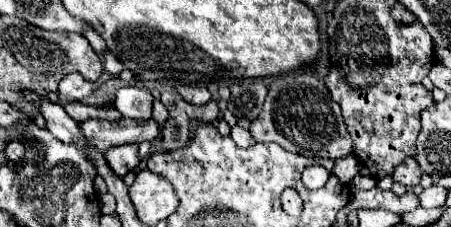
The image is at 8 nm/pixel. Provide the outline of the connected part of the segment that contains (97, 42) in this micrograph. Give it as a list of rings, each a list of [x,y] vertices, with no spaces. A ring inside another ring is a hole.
[[[88,28],[88,30],[84,32],[84,36],[90,40],[90,44],[92,44],[92,48],[94,48],[96,54],[102,54],[102,50],[106,50],[106,44],[104,44],[104,40],[96,34],[96,30]]]

